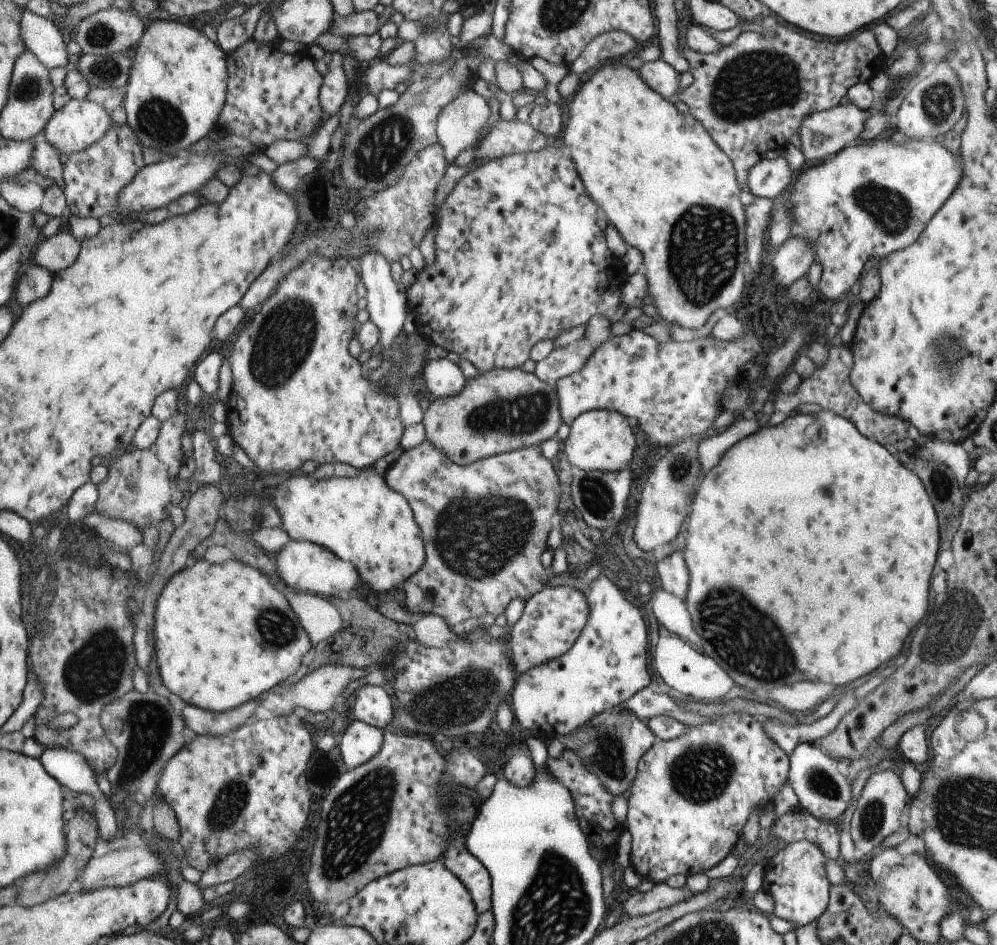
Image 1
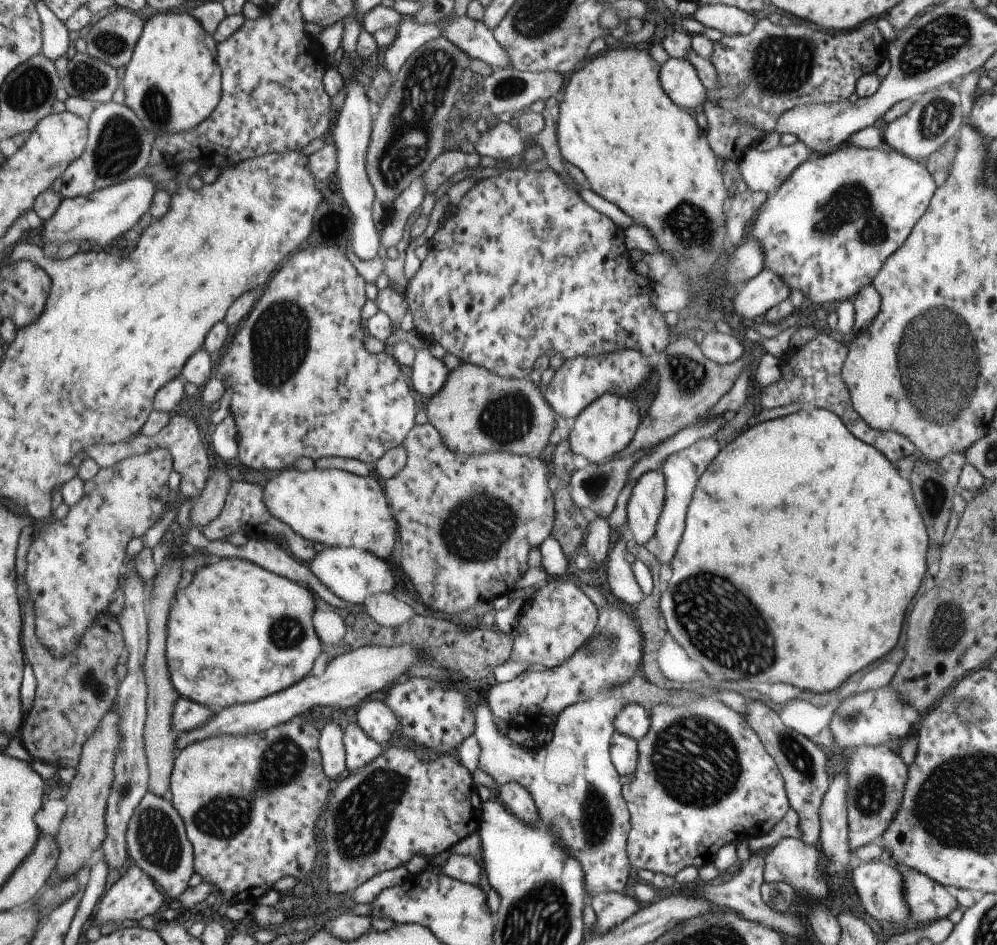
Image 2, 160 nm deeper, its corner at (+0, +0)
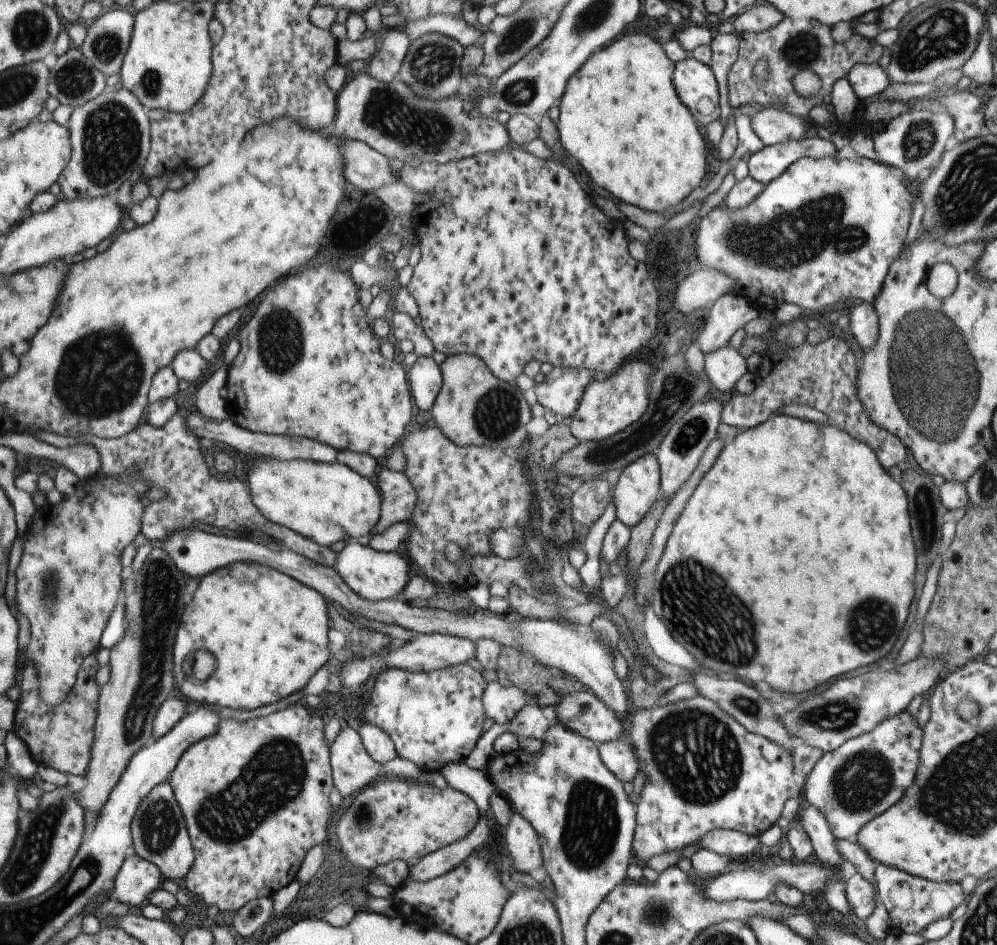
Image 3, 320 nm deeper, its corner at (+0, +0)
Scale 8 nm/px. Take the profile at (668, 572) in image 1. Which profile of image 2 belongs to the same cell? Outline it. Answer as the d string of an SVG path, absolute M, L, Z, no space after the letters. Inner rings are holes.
M709 437L707 439L699 439L693 442L691 446L669 454L661 465L660 472L665 476L665 500L663 500L663 510L659 514L654 534L659 552L655 556L653 555L660 566L667 565L669 568L669 562L671 562L671 558L675 554L675 548L677 548L681 534L683 534L686 509L689 502L691 502L693 488L695 488L695 484L701 474L721 447L714 439Z

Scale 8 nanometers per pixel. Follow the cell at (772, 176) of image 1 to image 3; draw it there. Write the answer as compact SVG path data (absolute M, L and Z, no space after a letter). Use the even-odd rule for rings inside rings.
M817 137L787 140L782 143L764 146L759 152L750 154L746 166L748 175L755 182L765 186L799 158L811 157L818 159L834 156L836 152L837 150L831 142Z

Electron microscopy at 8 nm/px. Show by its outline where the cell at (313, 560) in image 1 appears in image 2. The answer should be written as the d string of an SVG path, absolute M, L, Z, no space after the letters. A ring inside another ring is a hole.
M317 548L317 552L307 565L307 569L321 584L347 605L361 605L371 594L391 594L395 588L395 580L391 574L391 566L381 558L367 554L365 550L356 548Z

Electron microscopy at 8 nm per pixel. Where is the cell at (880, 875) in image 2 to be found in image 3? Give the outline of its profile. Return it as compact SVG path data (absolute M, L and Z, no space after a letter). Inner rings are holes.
M857 871L844 882L844 893L855 916L863 921L868 916L871 916L875 894L873 894L873 888L871 888L869 882L861 878Z

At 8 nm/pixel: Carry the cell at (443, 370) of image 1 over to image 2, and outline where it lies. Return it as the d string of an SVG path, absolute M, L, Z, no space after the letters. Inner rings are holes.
M427 348L414 350L414 360L411 366L411 383L415 392L421 396L434 396L449 376L449 370L442 360L431 356Z

